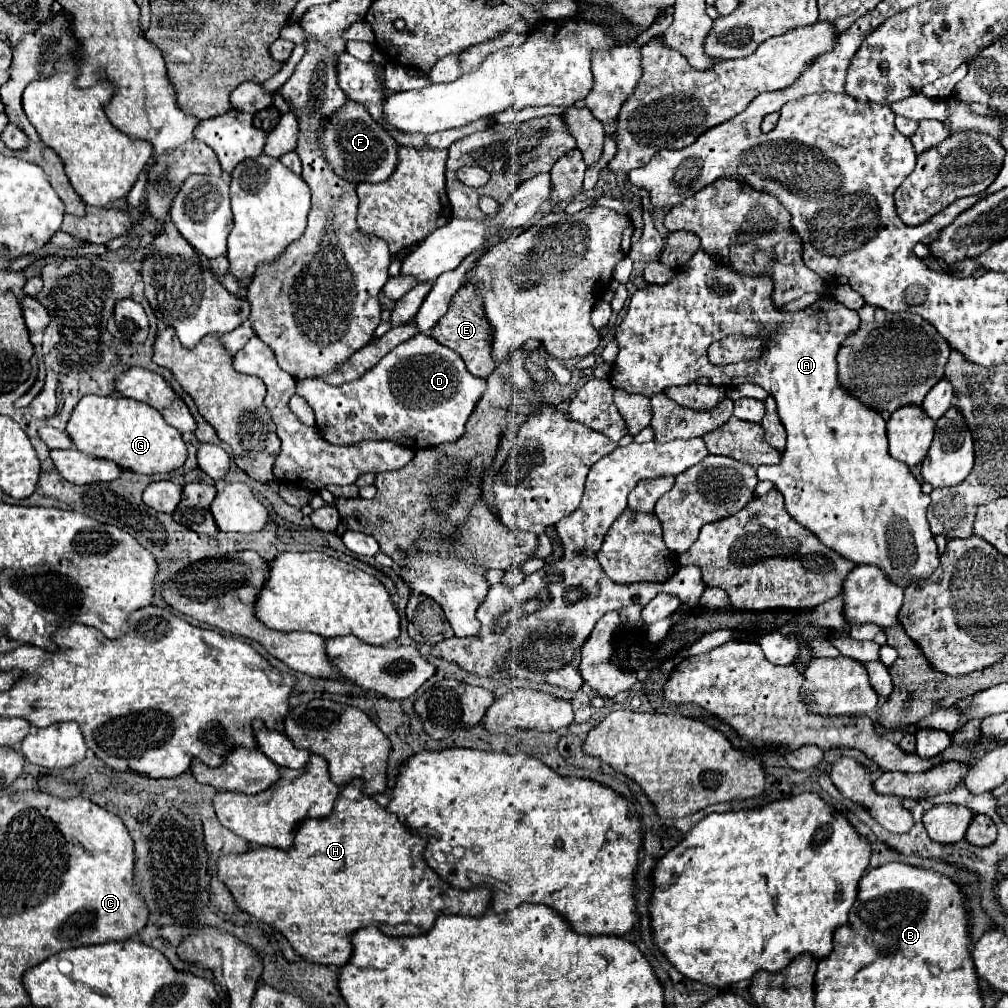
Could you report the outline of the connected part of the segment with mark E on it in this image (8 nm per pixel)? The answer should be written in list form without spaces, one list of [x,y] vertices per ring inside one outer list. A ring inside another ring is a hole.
[[[465,283],[451,299],[447,315],[433,327],[431,337],[439,341],[441,345],[447,345],[455,353],[459,353],[467,365],[467,371],[475,377],[487,377],[493,371],[493,359],[491,359],[491,327],[487,325],[485,311],[481,305],[481,299],[471,283]]]

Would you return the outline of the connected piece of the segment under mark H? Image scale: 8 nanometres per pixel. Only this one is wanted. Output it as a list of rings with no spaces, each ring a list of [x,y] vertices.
[[[361,783],[345,785],[329,819],[305,819],[289,851],[273,847],[257,847],[243,855],[229,855],[219,859],[219,879],[229,887],[237,905],[249,915],[273,925],[281,931],[295,951],[313,963],[343,967],[349,963],[353,945],[351,935],[355,929],[375,925],[391,937],[425,935],[431,931],[439,915],[471,915],[487,913],[491,891],[487,887],[455,889],[443,881],[425,861],[423,851],[427,839],[411,833],[399,819],[381,807],[373,797],[363,795]]]

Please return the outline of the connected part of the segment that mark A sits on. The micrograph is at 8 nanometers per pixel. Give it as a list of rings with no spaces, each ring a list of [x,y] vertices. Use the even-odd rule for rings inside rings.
[[[699,249],[683,267],[681,271],[677,273],[675,269],[675,277],[665,283],[665,285],[655,285],[655,283],[649,283],[647,287],[641,287],[637,289],[631,299],[629,299],[629,309],[625,313],[625,319],[617,325],[617,331],[615,331],[615,343],[619,345],[619,355],[615,359],[615,365],[613,365],[613,371],[611,371],[611,385],[615,389],[623,389],[627,393],[639,393],[639,395],[645,395],[645,397],[651,397],[651,395],[659,395],[659,393],[665,393],[669,387],[681,387],[681,385],[689,385],[689,383],[695,383],[697,379],[701,377],[707,377],[711,385],[725,385],[725,387],[735,387],[735,385],[743,385],[743,383],[757,383],[761,385],[769,395],[775,397],[777,401],[777,409],[779,409],[779,417],[781,417],[781,423],[785,425],[785,431],[787,431],[787,447],[785,447],[785,453],[783,453],[783,461],[779,465],[760,465],[755,469],[757,471],[757,479],[759,481],[771,481],[785,497],[785,509],[787,513],[799,521],[805,529],[813,531],[823,545],[831,547],[833,551],[837,551],[839,555],[843,555],[845,559],[851,559],[853,563],[861,565],[861,563],[871,563],[871,565],[877,565],[885,571],[885,575],[901,585],[901,587],[907,587],[911,585],[913,581],[917,579],[925,579],[929,577],[937,565],[939,565],[939,553],[937,553],[937,545],[933,541],[933,535],[929,531],[929,523],[925,519],[927,515],[927,507],[929,507],[929,495],[923,495],[921,491],[921,483],[913,477],[911,469],[907,467],[907,463],[903,461],[897,461],[889,455],[889,445],[887,445],[887,435],[885,435],[885,419],[881,417],[881,413],[877,411],[871,411],[867,405],[859,403],[859,399],[855,399],[851,393],[843,391],[843,387],[839,387],[839,371],[837,371],[837,363],[835,363],[835,355],[839,353],[839,343],[843,343],[843,339],[847,339],[847,335],[851,335],[851,331],[857,331],[859,329],[859,315],[857,311],[853,309],[847,309],[845,305],[837,303],[837,301],[815,301],[813,305],[801,309],[801,311],[795,311],[795,313],[783,313],[779,305],[773,303],[771,299],[773,295],[773,281],[769,275],[757,275],[757,277],[751,277],[751,275],[739,275],[729,263],[727,259],[721,259],[719,255],[711,255],[709,251],[703,251]],[[727,335],[741,335],[741,337],[755,337],[755,339],[763,339],[767,345],[763,349],[763,355],[753,359],[753,361],[741,361],[739,365],[713,365],[709,363],[707,359],[707,349],[713,341],[719,341]]]

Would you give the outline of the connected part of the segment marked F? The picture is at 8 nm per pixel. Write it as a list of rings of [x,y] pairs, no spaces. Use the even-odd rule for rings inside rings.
[[[347,99],[347,103],[321,125],[317,143],[321,147],[321,155],[327,159],[327,163],[331,163],[335,175],[355,185],[387,181],[397,167],[397,141],[371,119],[361,103],[351,103],[351,99]]]

